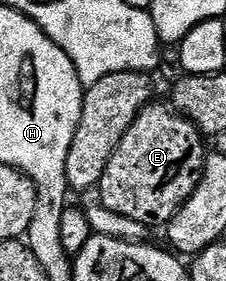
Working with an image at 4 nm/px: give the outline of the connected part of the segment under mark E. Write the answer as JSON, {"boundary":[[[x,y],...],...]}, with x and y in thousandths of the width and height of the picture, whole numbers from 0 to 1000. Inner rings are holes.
{"boundary":[[[655,363],[575,427],[580,456],[549,463],[544,498],[509,509],[509,541],[429,669],[429,708],[535,772],[646,801],[739,801],[814,747],[810,708],[876,683],[925,534],[858,438],[796,416],[770,377],[686,363]]]}

